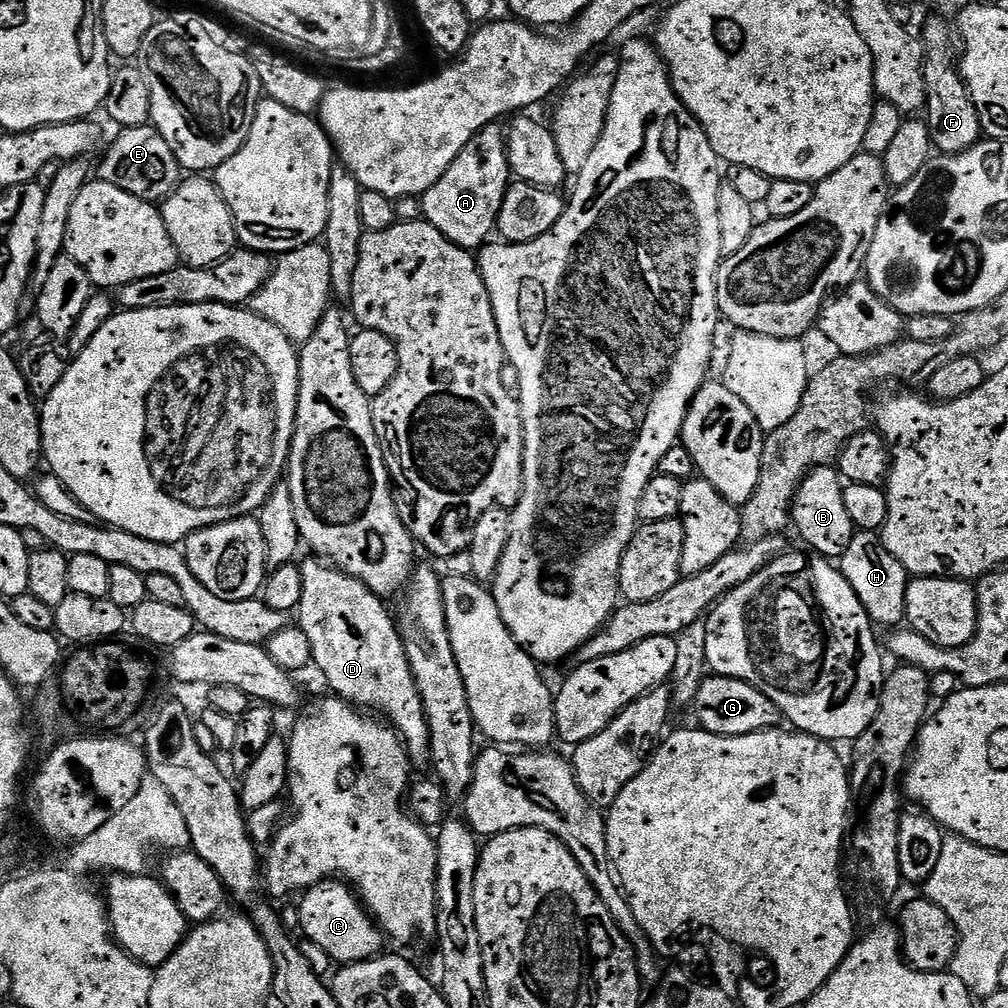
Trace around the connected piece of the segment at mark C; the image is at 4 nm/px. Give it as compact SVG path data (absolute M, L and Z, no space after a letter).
M333 878L325 880L322 884L316 884L299 897L298 907L300 932L308 935L307 943L316 944L322 950L326 950L329 961L337 960L337 965L343 966L381 955L383 948L380 947L383 946L384 940L386 941L385 933L347 883Z

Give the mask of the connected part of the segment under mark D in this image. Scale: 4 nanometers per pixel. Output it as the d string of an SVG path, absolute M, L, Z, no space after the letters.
M311 559L299 565L302 598L298 626L306 638L310 638L314 668L324 675L325 682L336 691L333 693L339 699L386 718L387 723L400 733L413 765L427 765L432 759L428 719L393 613L391 616L384 605L387 603L362 581L319 559Z

